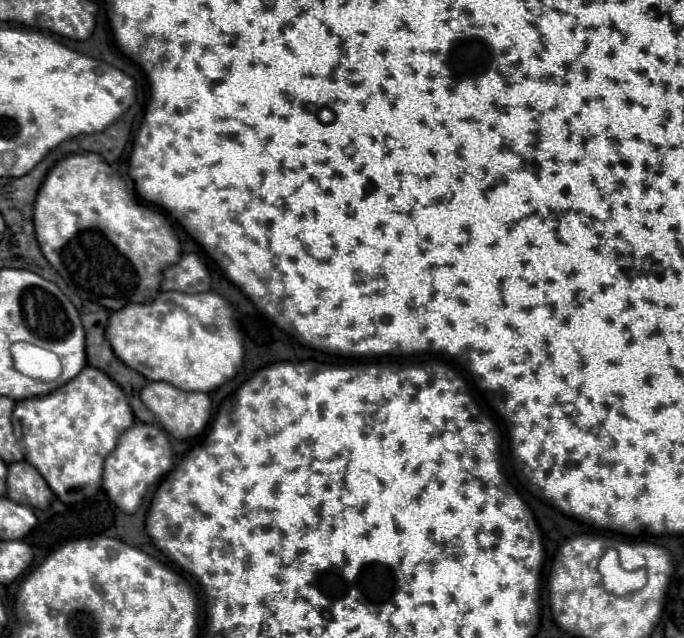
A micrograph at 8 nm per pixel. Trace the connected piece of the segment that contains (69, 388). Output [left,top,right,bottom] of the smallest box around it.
[11,366,135,504]

